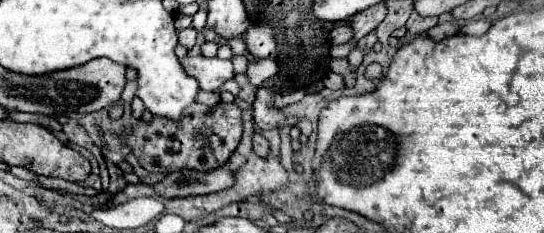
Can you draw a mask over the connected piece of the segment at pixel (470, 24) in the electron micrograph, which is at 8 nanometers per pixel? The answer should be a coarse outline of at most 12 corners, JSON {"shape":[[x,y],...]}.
{"shape":[[473,19],[461,27],[465,35],[483,35],[491,23],[487,19]]}

